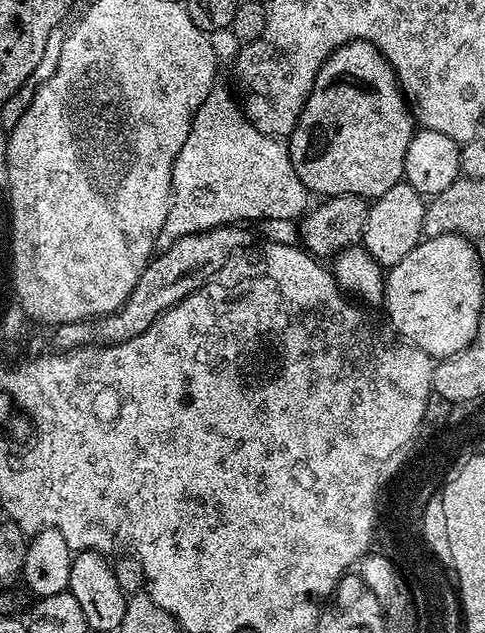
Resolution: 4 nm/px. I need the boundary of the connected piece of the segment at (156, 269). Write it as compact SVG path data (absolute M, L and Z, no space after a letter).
M226 224L223 228L211 228L209 232L193 232L192 234L188 234L187 236L181 236L178 240L169 241L169 243L165 245L166 249L164 249L165 247L163 247L161 251L157 253L157 255L155 255L153 258L151 258L150 261L148 261L148 263L146 264L146 269L142 271L142 273L140 274L140 278L136 282L136 286L132 290L132 294L129 296L129 298L125 300L125 302L122 304L122 307L118 309L115 315L100 316L97 318L91 318L89 320L77 320L76 322L68 322L67 324L59 325L59 327L53 331L52 344L55 344L55 349L69 350L72 348L88 348L91 346L119 344L120 342L126 342L128 338L134 338L136 334L142 334L144 330L148 330L148 326L152 326L152 322L154 322L156 318L160 318L160 314L164 314L165 312L167 312L167 310L169 310L169 308L171 308L172 306L176 306L184 298L188 298L188 294L192 294L197 288L203 288L205 284L211 283L211 281L213 281L215 277L217 277L214 275L216 275L217 272L220 271L221 268L224 267L225 264L228 263L229 260L232 259L233 256L241 250L241 248L250 248L253 246L254 236L246 228L249 227L239 226L236 224Z

